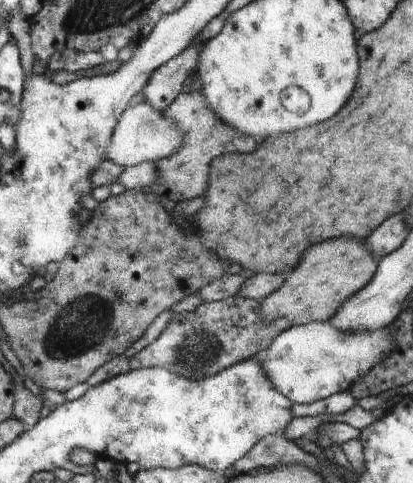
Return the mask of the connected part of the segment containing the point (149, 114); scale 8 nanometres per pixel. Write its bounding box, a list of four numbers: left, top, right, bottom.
[107,101,185,167]

